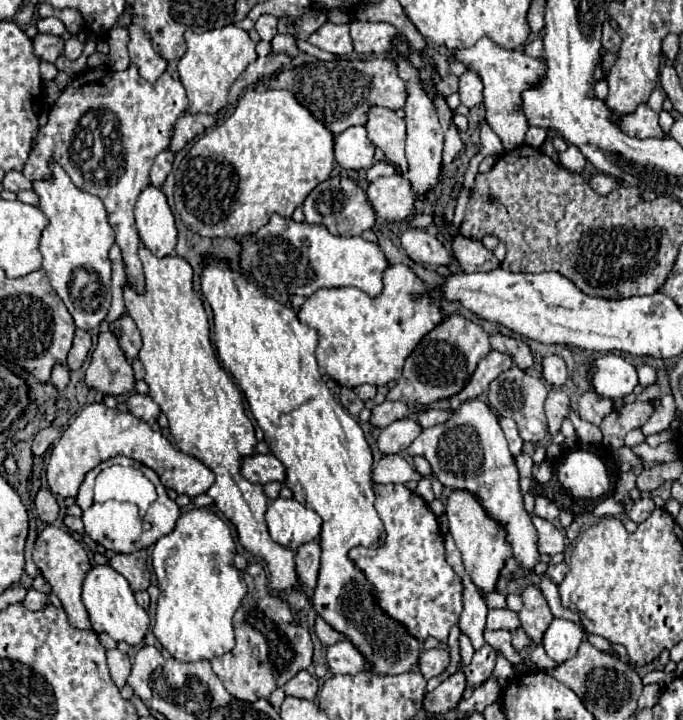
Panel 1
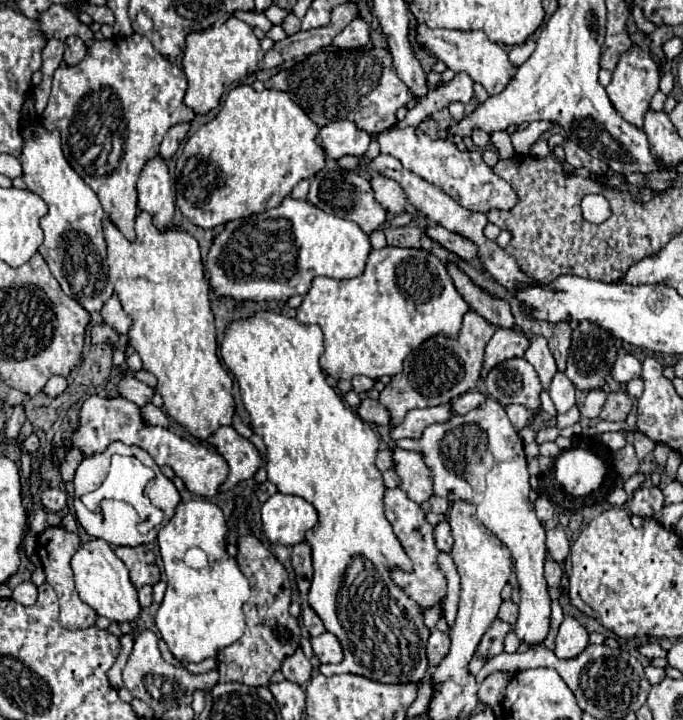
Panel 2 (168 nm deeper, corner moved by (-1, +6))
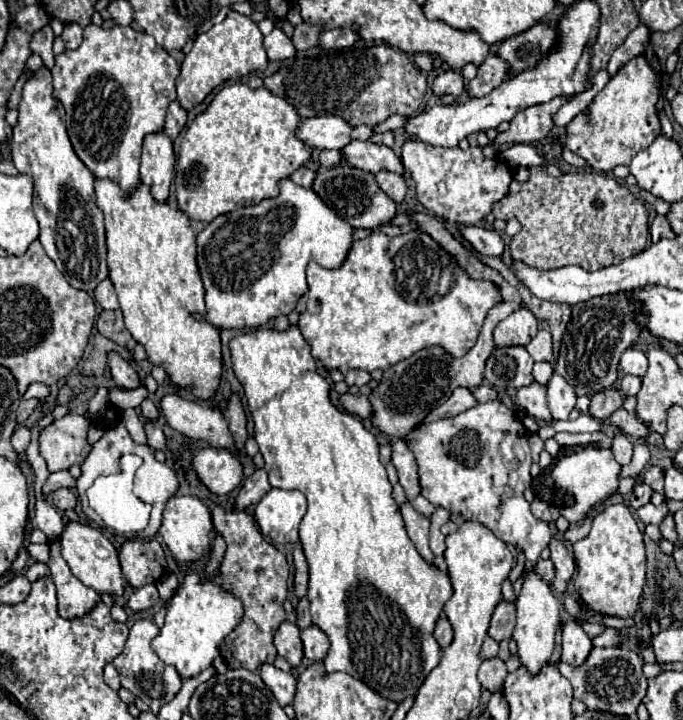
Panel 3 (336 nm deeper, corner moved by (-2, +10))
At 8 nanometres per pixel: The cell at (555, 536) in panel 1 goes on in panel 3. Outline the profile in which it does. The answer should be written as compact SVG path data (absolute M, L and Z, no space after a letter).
M560 539L550 541L550 551L552 551L550 559L552 559L554 567L556 567L556 577L552 581L552 589L558 591L558 593L564 593L570 579L572 579L576 563L574 563L574 557L568 555L568 549L566 549L564 541L560 541Z

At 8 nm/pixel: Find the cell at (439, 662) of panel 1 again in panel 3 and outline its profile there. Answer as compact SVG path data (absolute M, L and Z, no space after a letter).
M442 613L440 619L438 619L434 637L436 637L436 641L440 643L442 649L446 649L446 647L452 643L452 625L450 625L450 621L448 621L448 617L446 617L444 613Z

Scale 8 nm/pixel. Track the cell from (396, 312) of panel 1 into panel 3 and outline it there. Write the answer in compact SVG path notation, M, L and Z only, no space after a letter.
M372 231L366 239L354 241L342 267L324 269L310 261L308 275L308 307L300 315L298 329L312 347L314 359L320 359L326 369L338 369L348 373L350 369L386 371L394 363L412 357L426 347L442 347L452 357L466 355L480 333L480 327L488 311L502 303L498 285L486 279L466 277L466 271L446 253L428 233L408 231L398 237L388 237L382 231Z

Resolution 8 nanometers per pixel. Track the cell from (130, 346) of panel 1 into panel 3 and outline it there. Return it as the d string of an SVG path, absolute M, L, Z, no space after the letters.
M104 279L98 289L94 291L94 297L96 301L100 303L102 309L118 309L118 299L116 299L116 293L114 293L114 285L110 279Z

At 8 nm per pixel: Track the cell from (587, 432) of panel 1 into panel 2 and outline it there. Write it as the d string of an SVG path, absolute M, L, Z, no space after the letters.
M557 373L553 377L553 383L551 383L551 389L549 389L549 395L555 403L555 409L559 413L565 413L569 411L573 405L575 405L575 387L573 383L565 377L565 373Z

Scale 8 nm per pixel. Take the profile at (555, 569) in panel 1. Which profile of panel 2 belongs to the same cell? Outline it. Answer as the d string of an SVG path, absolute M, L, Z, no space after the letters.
M547 559L545 561L545 579L549 587L559 587L561 585L561 577L563 577L563 569L557 561Z

